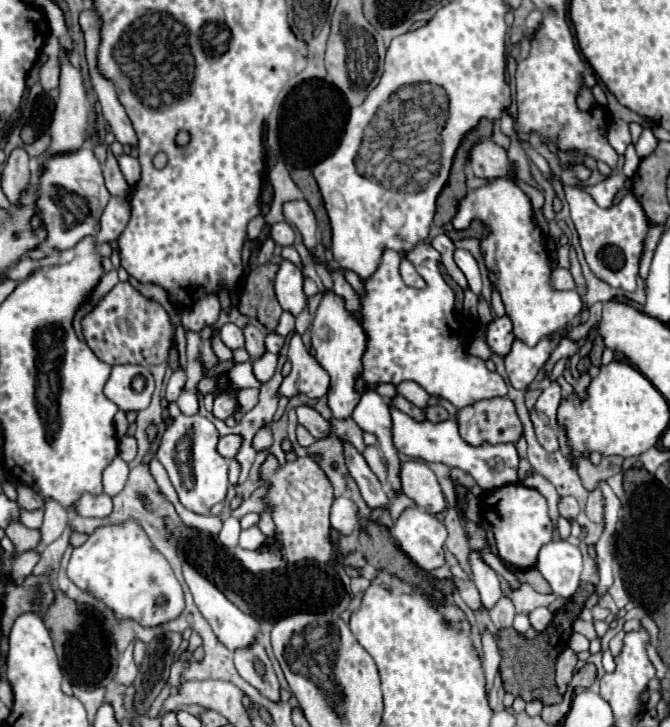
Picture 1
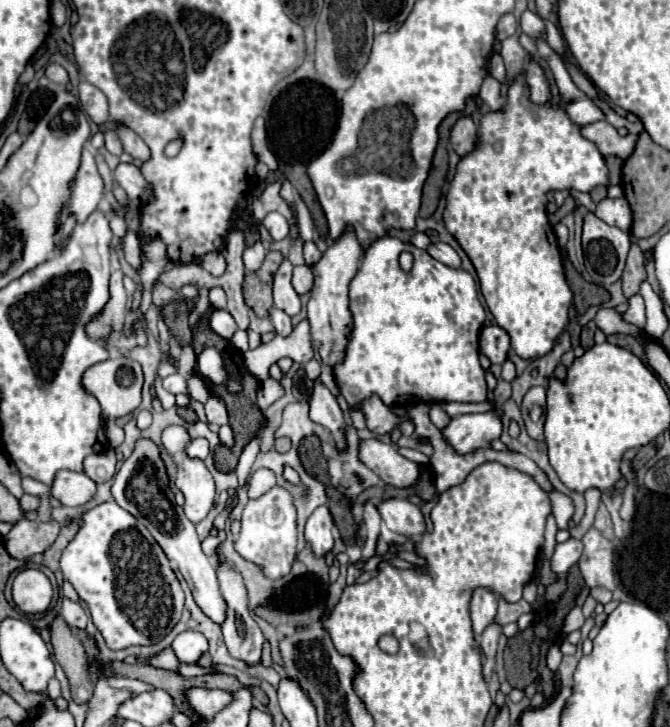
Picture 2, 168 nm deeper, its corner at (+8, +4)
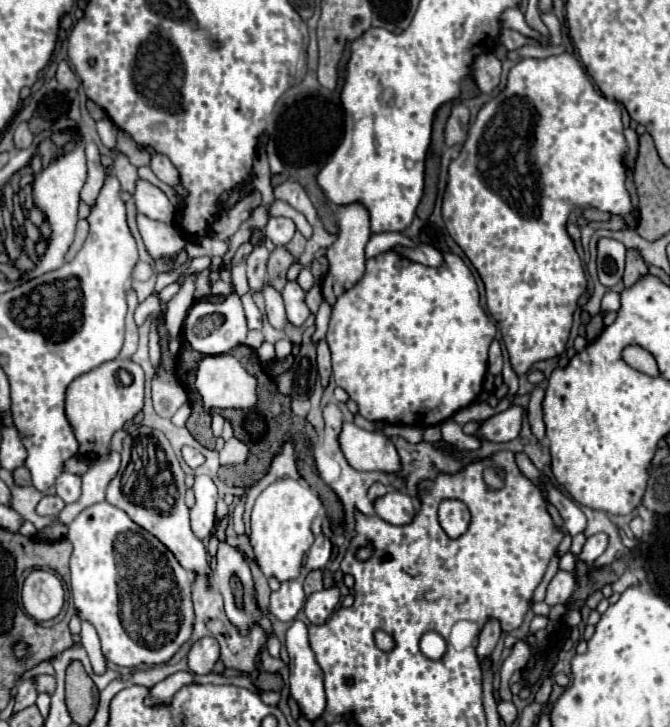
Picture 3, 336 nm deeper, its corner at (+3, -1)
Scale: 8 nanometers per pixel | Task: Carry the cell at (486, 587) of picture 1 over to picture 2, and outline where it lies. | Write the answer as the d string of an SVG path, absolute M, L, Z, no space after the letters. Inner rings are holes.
M476 589L470 603L472 627L476 635L482 635L482 631L496 619L496 611L498 611L498 599L486 589Z

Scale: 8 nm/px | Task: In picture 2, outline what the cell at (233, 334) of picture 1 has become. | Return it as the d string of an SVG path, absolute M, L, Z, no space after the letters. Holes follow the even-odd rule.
M214 309L208 317L208 325L214 333L218 333L224 339L230 339L234 335L234 331L238 329L234 317L226 309Z

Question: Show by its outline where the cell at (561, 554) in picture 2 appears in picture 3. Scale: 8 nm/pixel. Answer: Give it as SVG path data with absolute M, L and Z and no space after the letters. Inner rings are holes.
M595 534L595 536L587 538L587 542L585 542L581 554L577 556L577 560L585 562L585 564L593 564L595 558L599 558L605 552L605 548L607 548L605 534Z

